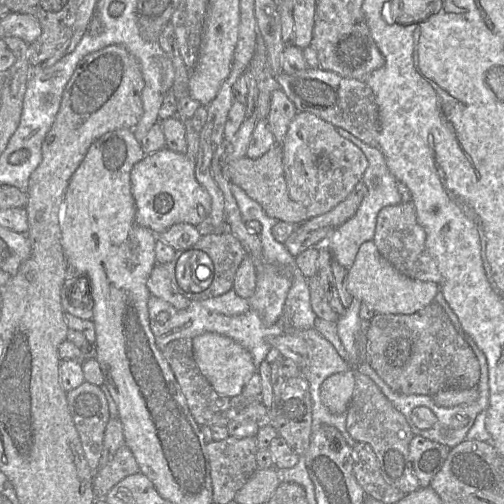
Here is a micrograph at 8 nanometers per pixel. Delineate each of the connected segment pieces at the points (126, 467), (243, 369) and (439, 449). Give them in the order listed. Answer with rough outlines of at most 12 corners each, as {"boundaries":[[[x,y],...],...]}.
{"boundaries":[[[124,444],[111,461],[93,475],[96,499],[127,476],[140,472]],[[206,332],[192,339],[200,372],[238,396],[256,372],[249,351]],[[414,436],[410,459],[422,488],[451,448]]]}

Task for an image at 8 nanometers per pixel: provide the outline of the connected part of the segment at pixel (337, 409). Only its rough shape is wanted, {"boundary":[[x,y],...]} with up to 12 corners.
{"boundary":[[356,371],[333,374],[322,383],[321,401],[330,413],[348,410]]}

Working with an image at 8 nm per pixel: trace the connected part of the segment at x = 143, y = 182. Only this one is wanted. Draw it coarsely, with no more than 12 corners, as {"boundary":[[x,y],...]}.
{"boundary":[[168,148],[130,172],[137,223],[208,223],[195,160]]}

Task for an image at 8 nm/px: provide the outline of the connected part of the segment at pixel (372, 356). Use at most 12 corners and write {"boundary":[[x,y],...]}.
{"boundary":[[439,304],[376,313],[368,364],[394,392],[478,384],[479,362]]}

